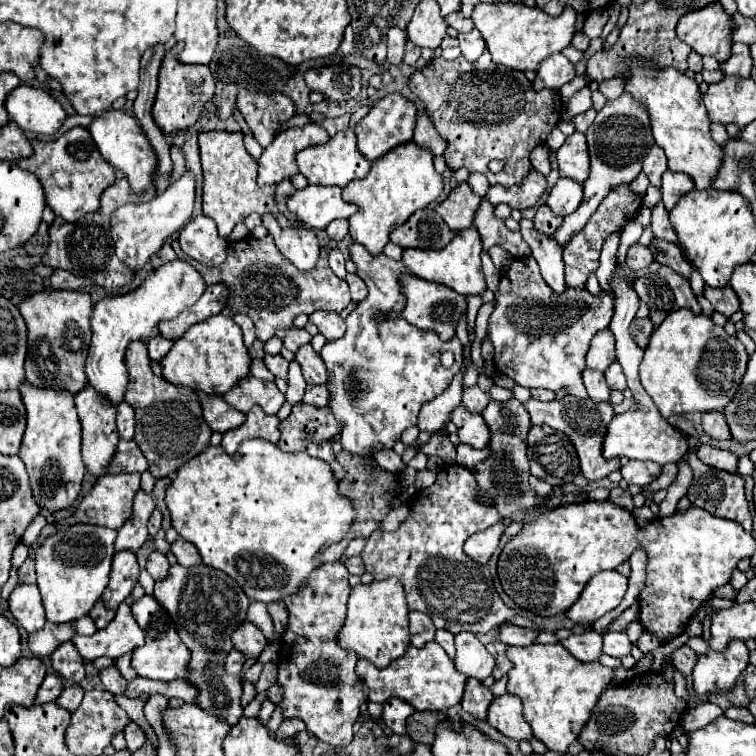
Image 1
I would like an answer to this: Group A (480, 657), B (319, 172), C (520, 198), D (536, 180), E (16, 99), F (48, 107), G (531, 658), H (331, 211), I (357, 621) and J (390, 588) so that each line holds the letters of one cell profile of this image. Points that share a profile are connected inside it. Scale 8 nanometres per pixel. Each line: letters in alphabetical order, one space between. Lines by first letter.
A
B
C D
E F
G
H
I J

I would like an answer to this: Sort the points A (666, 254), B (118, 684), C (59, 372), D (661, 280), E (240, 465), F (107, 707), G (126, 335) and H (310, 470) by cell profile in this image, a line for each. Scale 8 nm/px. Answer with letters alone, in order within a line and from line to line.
A
B
C
D
E H
F
G

